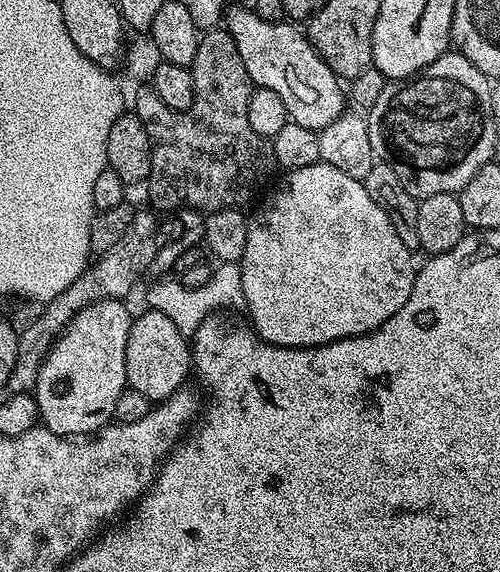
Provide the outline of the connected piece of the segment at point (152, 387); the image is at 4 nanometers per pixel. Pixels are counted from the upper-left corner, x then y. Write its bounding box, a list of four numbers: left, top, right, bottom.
[124,308,192,403]

